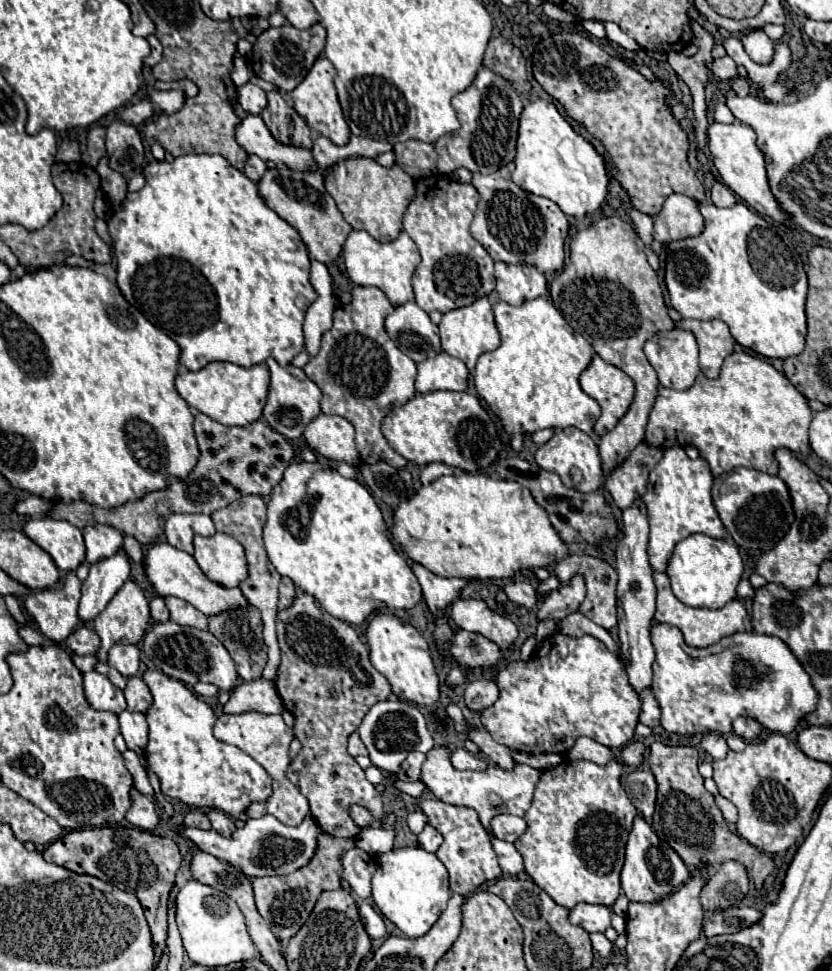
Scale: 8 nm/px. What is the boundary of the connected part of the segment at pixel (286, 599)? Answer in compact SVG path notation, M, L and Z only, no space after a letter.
M281 577L281 585L279 585L279 609L287 609L293 599L295 599L295 585L291 583L291 579Z

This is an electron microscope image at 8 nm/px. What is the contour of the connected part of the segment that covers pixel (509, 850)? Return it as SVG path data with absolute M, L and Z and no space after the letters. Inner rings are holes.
M491 837L493 841L493 849L499 857L499 865L503 869L503 875L509 875L509 877L517 877L521 873L525 873L525 867L523 867L523 857L519 855L519 851L515 849L514 844L495 839Z

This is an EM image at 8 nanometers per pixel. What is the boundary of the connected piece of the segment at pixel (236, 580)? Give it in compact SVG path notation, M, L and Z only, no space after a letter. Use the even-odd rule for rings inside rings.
M215 533L211 537L195 537L195 561L201 571L223 587L239 587L249 571L243 545L231 535Z

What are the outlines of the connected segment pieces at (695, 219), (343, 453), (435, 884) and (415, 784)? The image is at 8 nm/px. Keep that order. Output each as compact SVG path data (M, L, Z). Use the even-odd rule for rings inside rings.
M669 195L663 209L653 219L655 241L669 243L685 237L695 237L703 231L703 217L699 213L697 201L685 195Z
M317 415L307 425L305 439L313 451L331 461L345 461L353 467L359 465L355 429L347 419L339 415Z
M419 847L391 849L379 857L379 869L373 875L373 901L375 907L397 925L409 939L423 937L445 911L451 897L447 883L447 869L437 855Z
M393 777L391 787L399 789L401 793L407 793L407 795L411 795L411 797L421 797L421 793L425 791L423 783L419 783L419 781L401 781L401 779L397 779L397 777Z

